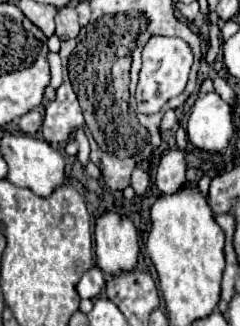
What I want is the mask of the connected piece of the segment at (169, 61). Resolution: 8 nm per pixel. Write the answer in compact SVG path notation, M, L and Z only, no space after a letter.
M152 37L142 51L142 69L140 81L136 87L136 101L140 113L158 113L172 97L180 95L188 83L188 73L192 67L194 55L190 45L180 37Z

